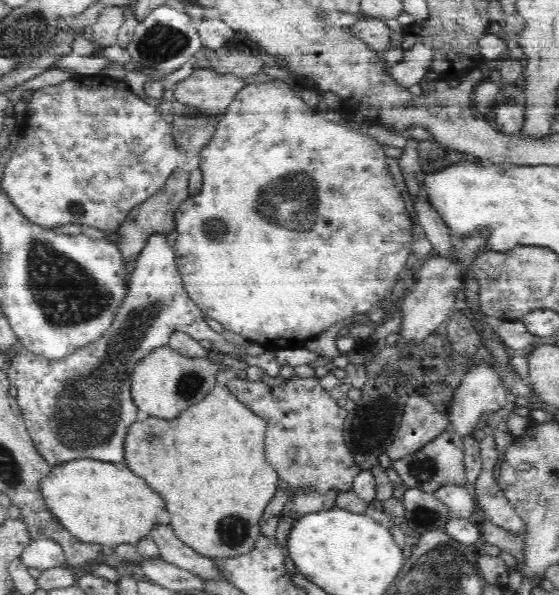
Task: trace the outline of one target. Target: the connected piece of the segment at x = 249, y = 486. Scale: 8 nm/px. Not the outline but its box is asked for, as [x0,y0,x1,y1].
[124,385,278,557]

